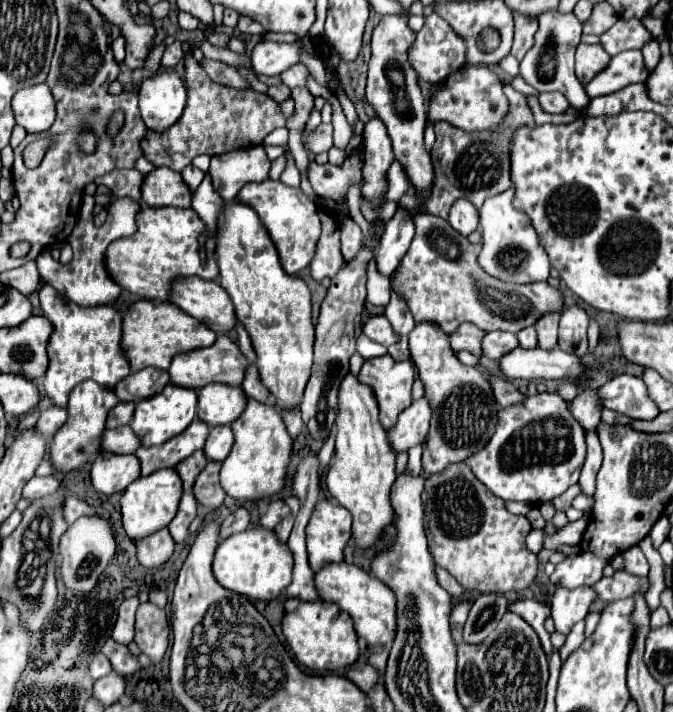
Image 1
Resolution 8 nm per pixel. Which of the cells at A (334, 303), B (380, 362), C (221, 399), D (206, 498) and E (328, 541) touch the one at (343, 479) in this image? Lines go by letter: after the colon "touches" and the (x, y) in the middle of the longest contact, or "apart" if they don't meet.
A: touches (337, 399)
B: touches (374, 399)
C: apart
D: apart
E: touches (348, 511)

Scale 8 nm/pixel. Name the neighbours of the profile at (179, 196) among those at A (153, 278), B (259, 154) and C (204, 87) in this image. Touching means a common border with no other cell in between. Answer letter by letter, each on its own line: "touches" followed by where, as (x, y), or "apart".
A: touches (165, 206)
B: apart
C: touches (169, 167)

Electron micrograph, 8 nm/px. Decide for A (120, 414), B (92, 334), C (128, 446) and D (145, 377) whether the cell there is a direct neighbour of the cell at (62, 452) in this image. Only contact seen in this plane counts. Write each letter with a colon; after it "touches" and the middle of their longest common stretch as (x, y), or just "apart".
A: touches (107, 414)
B: touches (83, 381)
C: touches (100, 440)
D: touches (116, 395)

